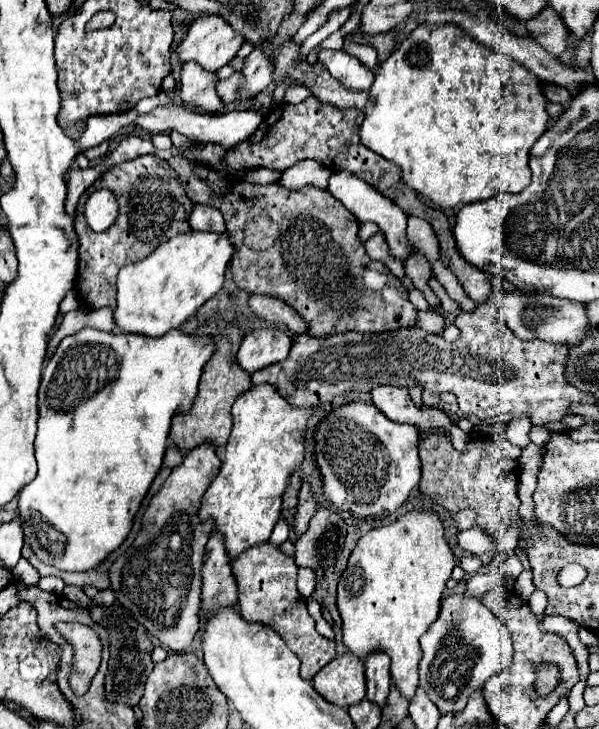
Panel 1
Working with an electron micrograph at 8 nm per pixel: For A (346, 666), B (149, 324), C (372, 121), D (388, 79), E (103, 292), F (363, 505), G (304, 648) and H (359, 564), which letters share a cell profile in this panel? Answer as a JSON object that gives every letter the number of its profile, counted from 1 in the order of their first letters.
{"A":1,"B":2,"C":3,"D":3,"E":4,"F":5,"G":6,"H":7}

